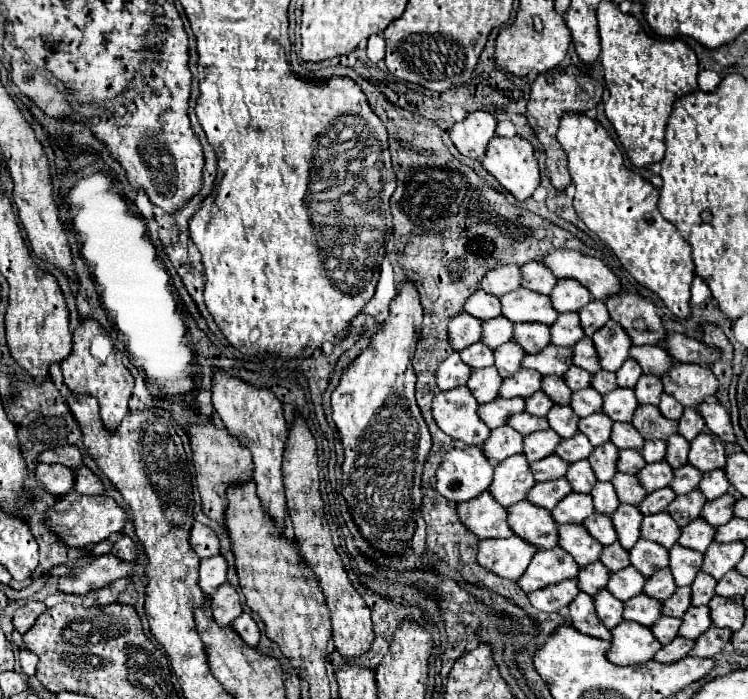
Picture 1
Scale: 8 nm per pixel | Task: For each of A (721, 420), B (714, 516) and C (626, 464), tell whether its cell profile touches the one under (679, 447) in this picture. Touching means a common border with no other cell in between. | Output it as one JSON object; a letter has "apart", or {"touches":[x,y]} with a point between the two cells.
{"A":"apart","B":"apart","C":"apart"}

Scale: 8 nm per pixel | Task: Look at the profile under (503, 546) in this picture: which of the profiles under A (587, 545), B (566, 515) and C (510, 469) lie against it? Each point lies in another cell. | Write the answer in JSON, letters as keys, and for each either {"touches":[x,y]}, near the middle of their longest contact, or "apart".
{"A":"apart","B":"apart","C":"apart"}

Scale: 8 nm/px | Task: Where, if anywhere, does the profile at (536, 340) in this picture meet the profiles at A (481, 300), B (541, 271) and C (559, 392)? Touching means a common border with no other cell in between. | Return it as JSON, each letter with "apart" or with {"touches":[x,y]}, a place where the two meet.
{"A":"apart","B":"apart","C":"apart"}

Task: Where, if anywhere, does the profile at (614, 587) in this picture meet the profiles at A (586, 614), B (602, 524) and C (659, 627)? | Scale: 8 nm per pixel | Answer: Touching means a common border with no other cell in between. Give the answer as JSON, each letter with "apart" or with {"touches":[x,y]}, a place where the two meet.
{"A":"apart","B":"apart","C":"apart"}

